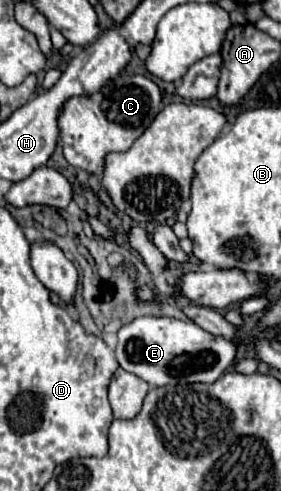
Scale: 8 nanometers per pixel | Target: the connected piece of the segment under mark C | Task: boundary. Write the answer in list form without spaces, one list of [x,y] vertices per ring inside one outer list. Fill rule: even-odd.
[[[126,75],[110,79],[92,95],[70,97],[60,115],[58,129],[64,147],[64,157],[70,165],[94,175],[102,175],[102,161],[110,151],[126,151],[144,133],[160,111],[160,89],[146,75]]]

